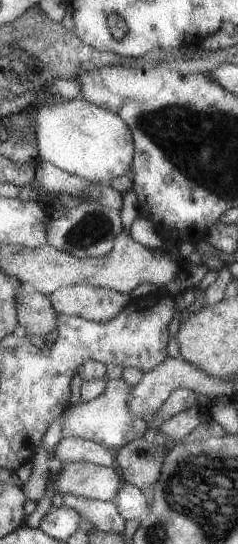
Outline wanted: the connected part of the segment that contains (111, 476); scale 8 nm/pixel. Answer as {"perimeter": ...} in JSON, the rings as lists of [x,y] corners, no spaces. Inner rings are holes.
{"perimeter":[[[90,462],[63,464],[52,483],[56,493],[80,496],[89,500],[110,501],[123,486],[114,466],[99,466]]]}

